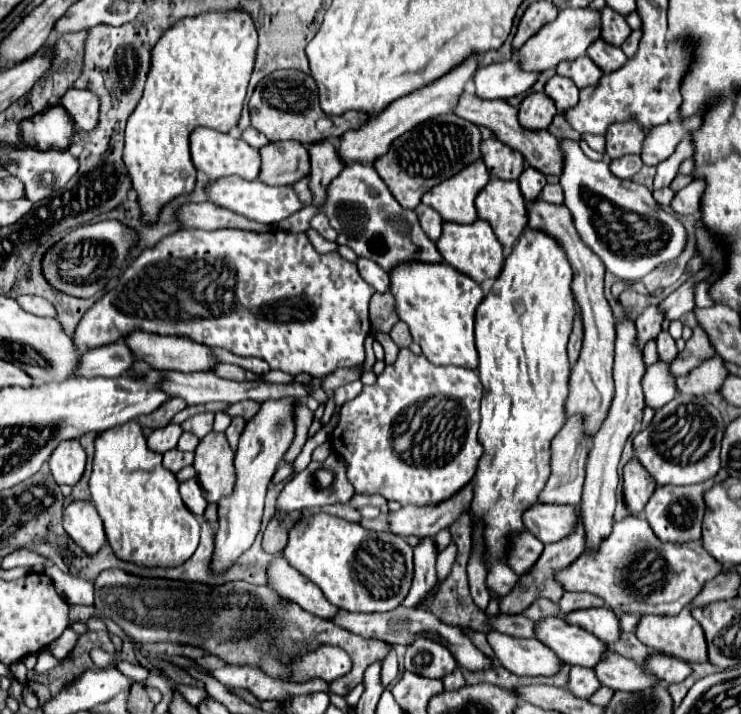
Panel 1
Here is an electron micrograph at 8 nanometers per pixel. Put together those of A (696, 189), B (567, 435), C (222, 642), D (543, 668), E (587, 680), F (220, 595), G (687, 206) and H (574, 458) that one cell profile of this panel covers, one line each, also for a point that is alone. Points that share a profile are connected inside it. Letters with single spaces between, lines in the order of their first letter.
A G
B H
C F
D
E

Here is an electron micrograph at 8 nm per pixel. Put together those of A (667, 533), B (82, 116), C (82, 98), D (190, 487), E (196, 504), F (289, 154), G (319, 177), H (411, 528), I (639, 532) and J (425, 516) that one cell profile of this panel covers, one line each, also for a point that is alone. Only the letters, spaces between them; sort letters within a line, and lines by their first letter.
A
B C
D E
F
G
H J
I

